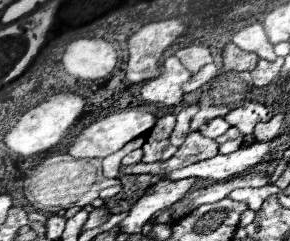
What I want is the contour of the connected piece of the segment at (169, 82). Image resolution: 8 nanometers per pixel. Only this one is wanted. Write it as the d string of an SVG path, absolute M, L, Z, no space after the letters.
M170 56L162 64L160 76L148 80L142 84L142 98L152 104L166 104L174 106L180 104L184 98L184 82L188 82L192 74L182 66L182 62L176 56Z

